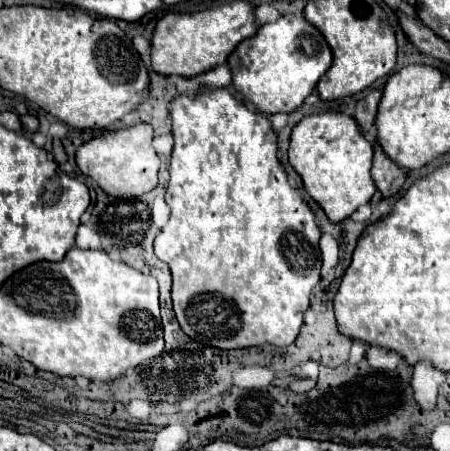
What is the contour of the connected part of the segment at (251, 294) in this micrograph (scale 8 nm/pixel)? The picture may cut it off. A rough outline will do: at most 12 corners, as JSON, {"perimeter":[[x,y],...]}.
{"perimeter":[[228,89],[170,103],[190,339],[292,345],[320,229]]}

